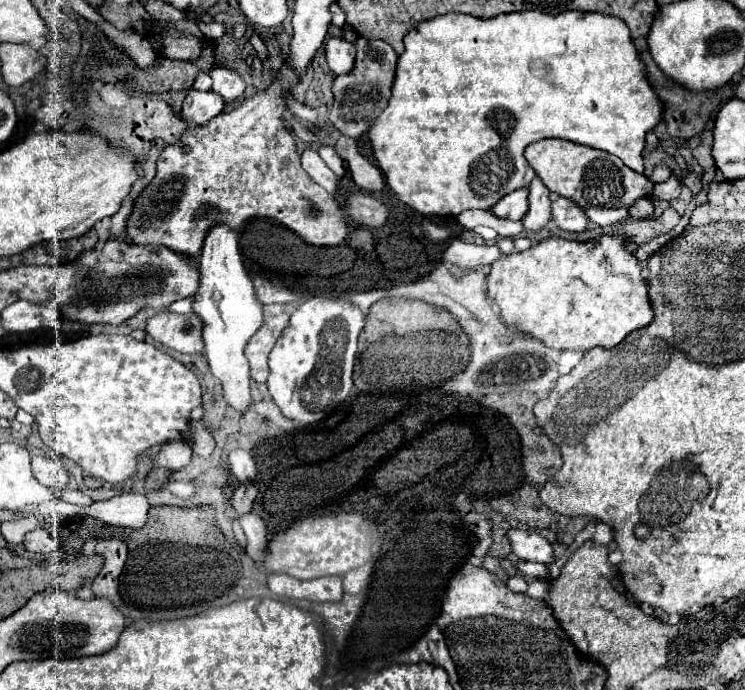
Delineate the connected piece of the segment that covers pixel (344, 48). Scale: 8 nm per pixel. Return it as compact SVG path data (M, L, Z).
M331 38L325 46L327 64L335 76L349 74L355 66L355 46L345 38Z

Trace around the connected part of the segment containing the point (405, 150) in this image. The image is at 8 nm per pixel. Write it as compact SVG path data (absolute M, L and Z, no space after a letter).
M523 10L523 12L499 14L487 20L467 16L467 14L443 14L427 22L421 22L405 36L405 52L399 56L399 62L397 62L397 76L393 84L391 102L383 110L383 114L373 122L369 130L369 138L373 142L379 168L385 172L387 184L391 186L391 190L397 194L401 202L415 208L423 216L435 216L435 214L457 216L459 212L467 208L489 210L495 202L499 202L509 192L517 188L527 188L529 182L535 178L535 172L525 170L523 150L527 144L543 140L543 138L567 138L577 144L611 152L619 156L631 170L643 172L641 150L645 146L645 134L653 130L661 122L661 118L663 118L663 100L659 98L655 88L649 84L647 68L645 68L645 62L641 60L641 52L635 48L627 24L621 18L615 18L613 14L563 12L563 14L549 16L535 10L533 12Z

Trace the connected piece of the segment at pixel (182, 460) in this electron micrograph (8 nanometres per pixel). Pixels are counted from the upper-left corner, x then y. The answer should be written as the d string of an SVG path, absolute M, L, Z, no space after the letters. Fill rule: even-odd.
M171 440L163 444L157 454L153 456L153 464L157 468L169 470L169 472L179 472L191 462L191 446L183 440Z

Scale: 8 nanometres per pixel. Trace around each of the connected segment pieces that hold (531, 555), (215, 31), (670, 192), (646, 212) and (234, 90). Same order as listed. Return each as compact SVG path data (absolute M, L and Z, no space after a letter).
M511 528L507 532L507 540L511 544L511 550L521 560L533 560L533 562L543 562L543 564L553 562L553 548L551 548L551 544L543 536L539 536L537 532Z
M201 22L199 28L201 28L201 32L203 32L207 38L211 38L211 40L219 40L221 36L227 34L227 26L221 24L221 22L211 22L211 24Z
M671 176L669 180L657 184L655 190L653 190L653 198L659 198L659 200L675 200L680 194L681 182L675 176Z
M641 198L631 206L631 216L635 218L649 218L653 216L653 204L651 198Z
M213 68L209 72L209 76L213 78L213 92L219 94L221 98L225 98L225 104L233 104L237 98L243 96L245 90L245 82L241 80L241 76L237 74L237 70L223 70L223 68Z

